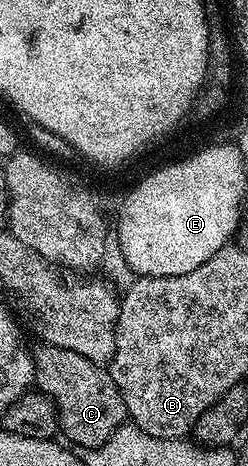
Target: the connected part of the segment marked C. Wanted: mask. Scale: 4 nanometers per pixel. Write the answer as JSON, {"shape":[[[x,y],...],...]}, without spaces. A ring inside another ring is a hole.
{"shape":[[[39,343],[39,346],[34,346],[33,356],[35,359],[34,388],[45,394],[59,410],[59,427],[62,436],[67,436],[68,439],[66,438],[66,440],[72,446],[79,445],[75,447],[80,450],[101,447],[128,420],[121,391],[117,389],[117,384],[106,368],[94,365],[89,359],[85,359],[85,355],[77,355],[77,351],[65,351],[61,347],[46,343]]]}

